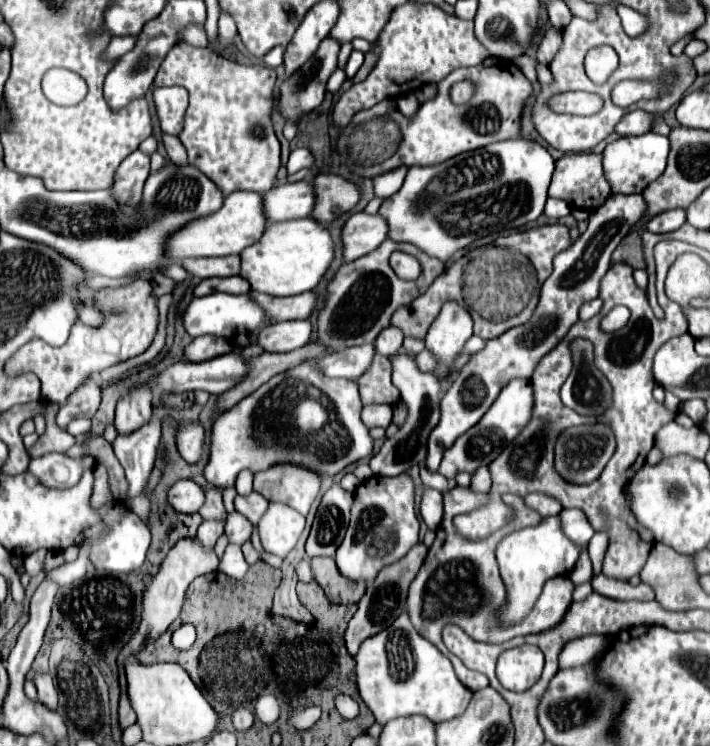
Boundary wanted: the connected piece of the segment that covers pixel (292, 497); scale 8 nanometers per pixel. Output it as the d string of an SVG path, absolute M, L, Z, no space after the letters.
M276 464L254 476L254 490L266 500L284 502L306 516L320 490L320 474L296 464Z

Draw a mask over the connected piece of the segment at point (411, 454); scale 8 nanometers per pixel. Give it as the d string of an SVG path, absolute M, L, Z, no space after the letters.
M398 352L394 354L394 358L390 356L390 362L392 362L392 382L402 394L402 402L408 404L408 420L404 426L400 426L398 434L394 438L388 438L382 444L380 452L370 458L370 468L376 476L398 476L414 464L424 464L428 434L438 424L440 416L440 396L438 396L440 380L432 372L422 372L414 356L408 352Z

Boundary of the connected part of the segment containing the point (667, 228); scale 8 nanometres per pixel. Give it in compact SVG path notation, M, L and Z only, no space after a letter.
M674 208L674 210L668 210L668 212L658 214L656 218L648 220L646 230L650 230L650 232L672 232L672 230L678 230L684 222L686 222L686 210Z

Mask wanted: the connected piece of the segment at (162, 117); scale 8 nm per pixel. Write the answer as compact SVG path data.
M180 86L154 88L152 98L154 98L154 106L156 106L162 132L176 136L182 130L184 112L188 108L186 88L180 88Z

